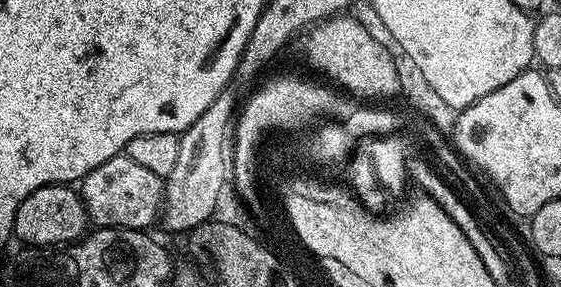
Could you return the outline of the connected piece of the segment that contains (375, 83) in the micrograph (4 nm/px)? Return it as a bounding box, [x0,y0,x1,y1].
[307,17,400,100]

